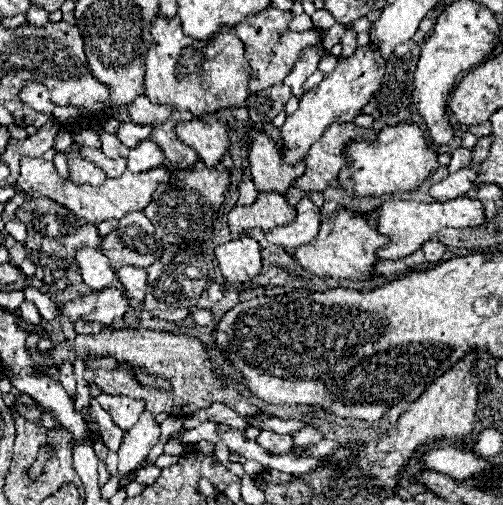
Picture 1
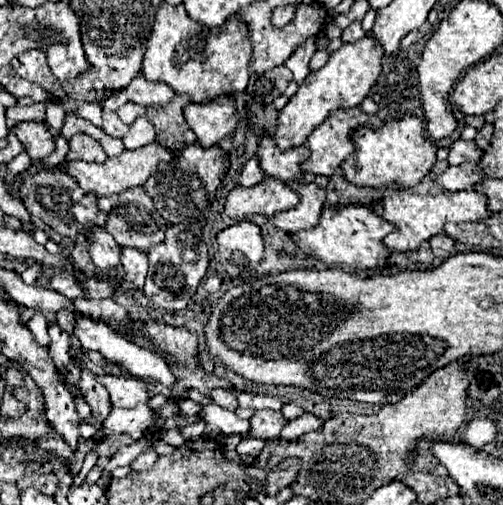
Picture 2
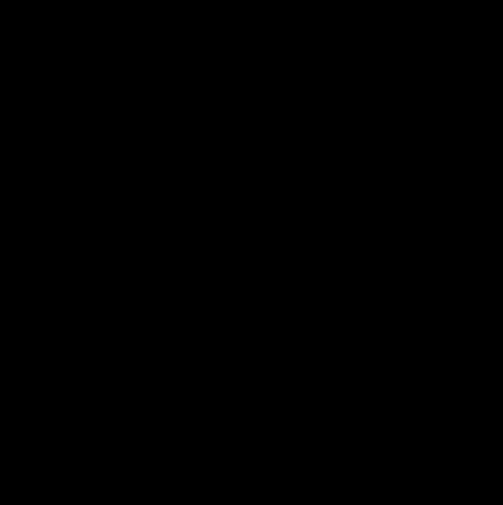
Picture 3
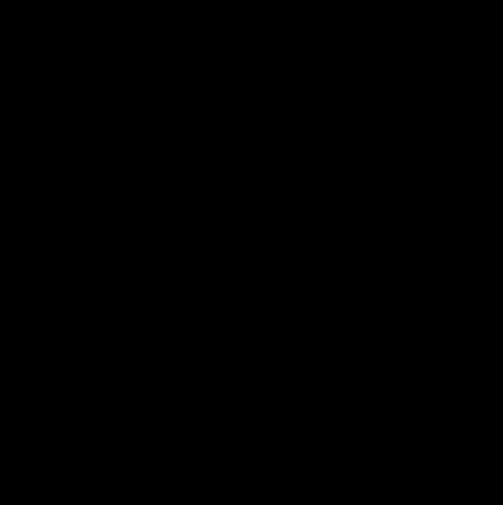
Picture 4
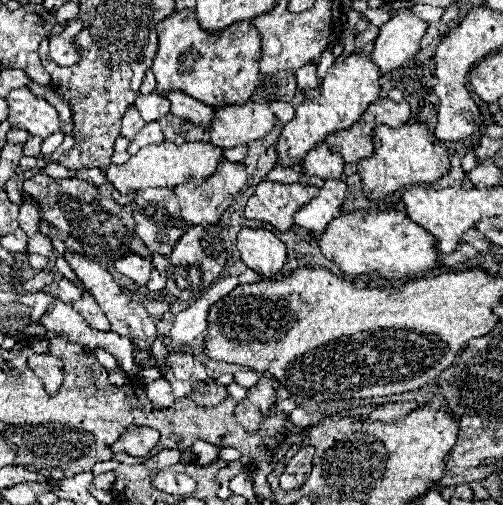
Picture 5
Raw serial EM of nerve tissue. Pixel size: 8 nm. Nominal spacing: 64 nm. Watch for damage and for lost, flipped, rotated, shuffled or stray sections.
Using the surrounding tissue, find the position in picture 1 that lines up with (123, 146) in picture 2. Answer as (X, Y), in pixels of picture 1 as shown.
(127, 173)

